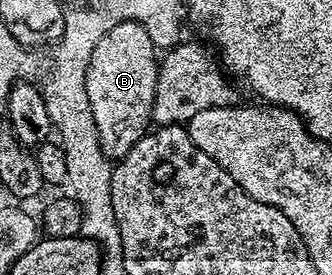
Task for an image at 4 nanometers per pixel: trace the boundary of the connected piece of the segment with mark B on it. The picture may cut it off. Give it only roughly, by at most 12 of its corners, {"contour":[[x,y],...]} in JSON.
{"contour":[[122,20],[95,46],[87,102],[99,146],[126,156],[151,124],[158,57]]}

